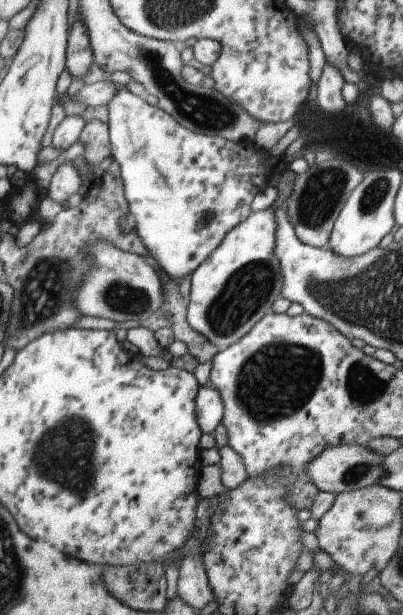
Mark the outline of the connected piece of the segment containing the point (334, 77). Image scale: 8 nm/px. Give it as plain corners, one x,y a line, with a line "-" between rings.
329,60
324,61
320,80
317,82
317,98
315,104
324,113
335,113
345,109
347,104
341,96
345,84
342,73

